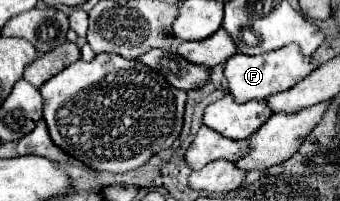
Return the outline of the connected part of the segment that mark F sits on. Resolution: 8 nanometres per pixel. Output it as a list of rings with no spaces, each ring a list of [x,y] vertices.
[[[288,44],[276,52],[262,54],[262,56],[248,56],[248,54],[234,54],[224,68],[224,76],[230,84],[230,94],[238,102],[248,100],[264,100],[272,94],[290,90],[296,86],[304,76],[308,76],[314,70],[312,58],[304,56],[298,48],[298,44]]]

